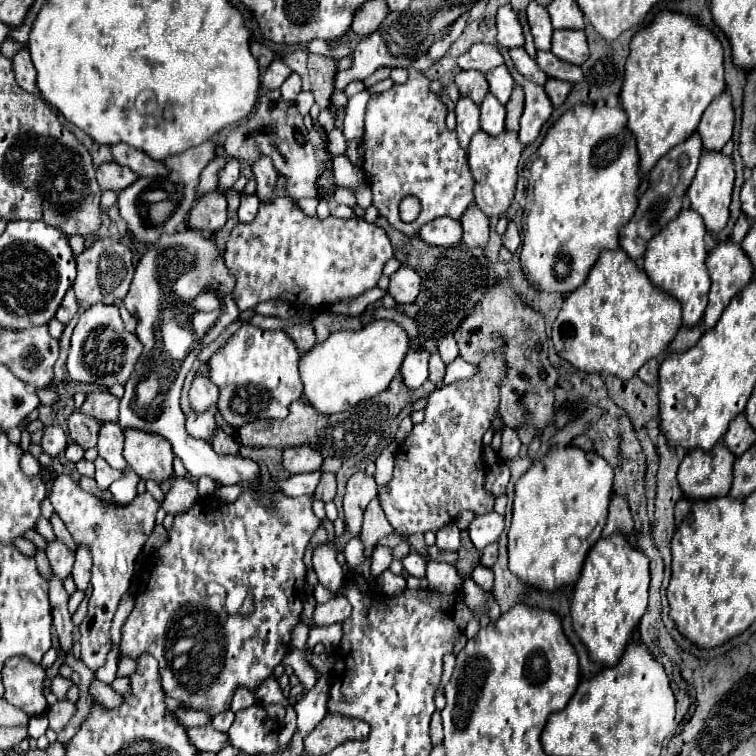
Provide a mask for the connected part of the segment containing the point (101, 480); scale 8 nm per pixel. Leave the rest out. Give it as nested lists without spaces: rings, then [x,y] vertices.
[[[101,458],[95,460],[95,480],[101,490],[107,490],[121,476],[123,474],[119,470],[111,470],[111,466],[107,466],[107,462],[101,462]]]

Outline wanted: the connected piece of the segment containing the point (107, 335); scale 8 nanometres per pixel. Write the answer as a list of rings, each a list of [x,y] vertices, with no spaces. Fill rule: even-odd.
[[[93,304],[87,308],[73,330],[71,348],[67,356],[69,378],[83,384],[97,384],[101,388],[111,388],[113,384],[125,384],[143,352],[139,338],[125,330],[117,306],[113,304]]]

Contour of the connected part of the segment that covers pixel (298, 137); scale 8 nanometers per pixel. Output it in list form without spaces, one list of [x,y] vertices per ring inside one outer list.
[[[271,90],[261,96],[253,116],[249,116],[245,122],[241,122],[225,140],[225,150],[237,160],[245,160],[251,164],[259,154],[265,154],[273,160],[273,166],[279,174],[283,174],[289,180],[287,192],[295,200],[299,198],[319,198],[319,186],[317,186],[317,160],[315,150],[307,138],[307,130],[303,126],[303,116],[297,112],[293,102],[285,102],[279,94],[279,90]]]

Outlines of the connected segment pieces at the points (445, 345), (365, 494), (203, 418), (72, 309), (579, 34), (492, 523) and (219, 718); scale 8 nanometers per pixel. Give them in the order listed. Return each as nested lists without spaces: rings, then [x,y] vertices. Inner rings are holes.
[[[451,333],[438,340],[438,352],[446,365],[450,364],[459,355],[456,340]]]
[[[357,472],[349,478],[345,498],[343,498],[343,510],[345,510],[345,532],[335,540],[335,552],[339,554],[351,538],[359,536],[363,512],[367,504],[377,496],[377,484],[373,476],[367,476],[365,472]]]
[[[189,412],[187,420],[185,420],[185,428],[187,434],[191,434],[193,438],[201,438],[201,440],[209,440],[211,434],[215,432],[215,412]]]
[[[67,290],[67,294],[65,294],[65,298],[63,298],[63,302],[61,302],[61,306],[59,306],[55,318],[57,318],[61,324],[67,324],[67,322],[75,316],[77,310],[79,310],[79,302],[77,302],[77,298],[75,298],[73,290]]]
[[[555,30],[551,40],[551,52],[569,64],[583,66],[589,58],[589,48],[583,30]]]
[[[497,512],[483,514],[479,518],[473,518],[473,522],[469,524],[469,538],[477,550],[483,550],[485,546],[497,542],[503,528],[505,528],[505,518],[501,514]]]
[[[227,710],[227,712],[223,712],[223,714],[217,714],[215,718],[213,718],[213,726],[215,726],[215,730],[219,730],[219,732],[223,732],[223,734],[227,734],[227,730],[231,728],[231,724],[233,724],[233,718],[235,718],[235,714],[231,712],[231,710]]]

